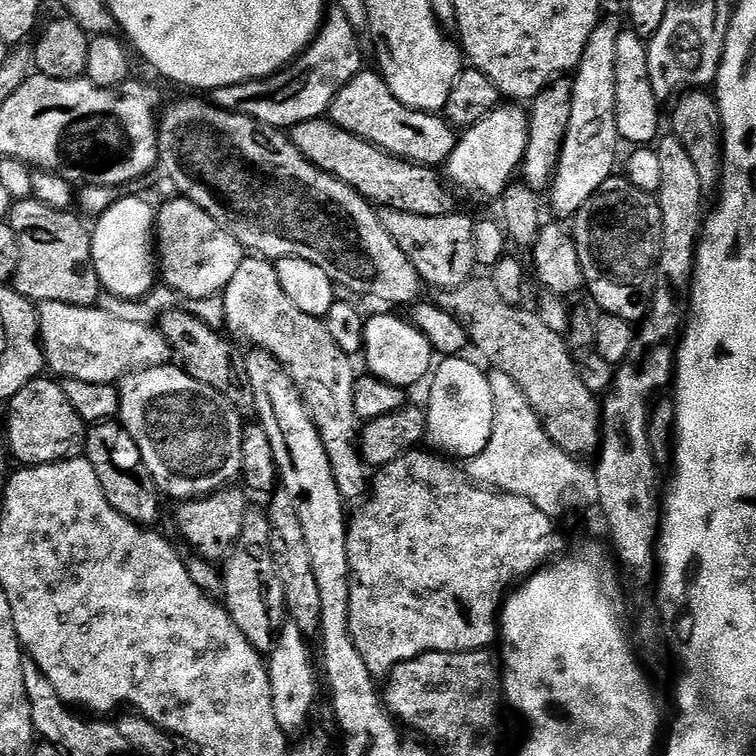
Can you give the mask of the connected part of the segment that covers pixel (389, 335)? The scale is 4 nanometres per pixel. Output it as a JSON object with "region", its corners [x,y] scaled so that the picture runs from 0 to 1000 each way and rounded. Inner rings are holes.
{"region":[[[497,415],[483,425],[479,466],[491,496],[532,515],[542,513],[560,499],[562,501],[574,481],[574,464],[565,444],[544,425],[519,415]]]}

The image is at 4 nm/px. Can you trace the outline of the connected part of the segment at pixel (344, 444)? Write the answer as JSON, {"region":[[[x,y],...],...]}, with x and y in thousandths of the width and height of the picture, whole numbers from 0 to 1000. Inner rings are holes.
{"region":[[[323,343],[315,352],[315,357],[311,358],[310,368],[304,368],[304,373],[296,381],[295,397],[296,423],[302,427],[303,434],[300,438],[308,446],[319,444],[320,448],[329,450],[333,458],[337,458],[343,464],[357,467],[374,484],[378,495],[389,505],[389,511],[429,586],[429,595],[437,608],[439,627],[444,634],[450,655],[460,664],[471,660],[475,663],[488,644],[489,630],[481,626],[484,615],[474,591],[474,557],[468,548],[467,532],[468,505],[474,492],[472,488],[466,488],[467,472],[455,467],[452,458],[447,458],[447,452],[442,452],[440,443],[437,442],[437,437],[425,419],[405,415],[399,410],[394,410],[394,405],[389,405],[389,399],[384,399],[378,384],[373,384],[373,373],[368,373],[364,348],[356,347],[353,343]]]}

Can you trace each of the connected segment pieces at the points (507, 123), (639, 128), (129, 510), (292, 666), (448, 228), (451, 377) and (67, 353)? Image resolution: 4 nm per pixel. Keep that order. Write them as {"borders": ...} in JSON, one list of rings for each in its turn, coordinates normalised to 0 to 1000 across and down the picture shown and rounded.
{"borders":[[[[688,140],[667,142],[652,143],[631,164],[618,171],[604,184],[603,196],[593,205],[590,213],[594,234],[598,231],[614,249],[631,249],[646,259],[660,261],[684,231],[698,190],[700,149]]],[[[835,40],[821,41],[812,75],[812,151],[821,187],[831,193],[857,193],[869,184],[873,143],[860,108],[857,60],[853,49]]],[[[157,554],[136,556],[134,561],[120,562],[111,597],[119,616],[124,616],[124,627],[130,627],[130,638],[146,669],[151,669],[156,680],[172,685],[179,693],[205,694],[205,688],[212,683],[213,657],[209,655],[206,639],[201,636],[198,622],[188,611],[183,585],[172,579]]],[[[381,823],[372,829],[365,837],[365,849],[360,854],[360,861],[353,864],[352,877],[354,880],[354,896],[357,897],[357,918],[362,929],[362,950],[368,950],[368,960],[378,971],[396,970],[402,956],[407,952],[407,946],[413,942],[413,930],[418,926],[418,894],[421,899],[421,889],[413,885],[413,868],[407,864],[409,848],[399,839],[399,833],[394,833],[394,828],[389,828]]],[[[509,275],[501,282],[505,299],[511,299],[511,310],[526,320],[526,331],[542,341],[542,347],[553,357],[557,372],[575,384],[603,381],[626,364],[624,339],[624,298],[626,287],[603,286],[549,286],[541,280],[522,280]]],[[[612,470],[595,471],[575,483],[569,497],[571,515],[563,533],[563,577],[567,583],[571,581],[570,591],[608,611],[624,608],[643,594],[653,561],[653,528],[646,492],[614,475]]],[[[66,397],[52,403],[53,452],[58,463],[58,480],[70,499],[153,508],[173,492],[208,487],[229,475],[228,459],[210,433],[201,430],[200,434],[185,423],[168,423],[153,413],[142,413],[132,406]]]]}

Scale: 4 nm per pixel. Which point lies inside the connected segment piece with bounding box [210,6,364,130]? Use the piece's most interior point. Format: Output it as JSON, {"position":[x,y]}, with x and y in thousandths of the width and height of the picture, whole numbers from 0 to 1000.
{"position":[401,120]}

